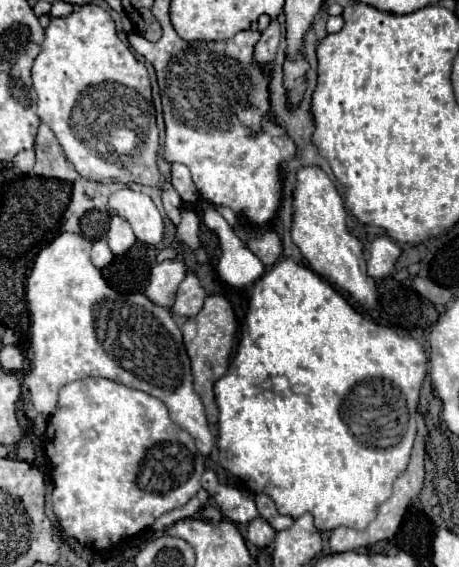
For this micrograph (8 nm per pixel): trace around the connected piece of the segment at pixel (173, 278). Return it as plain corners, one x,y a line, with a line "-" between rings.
165,260
155,264
149,276
149,284
145,288
145,296
163,308
169,308
175,300
175,290
179,282
185,278
185,266
177,260

